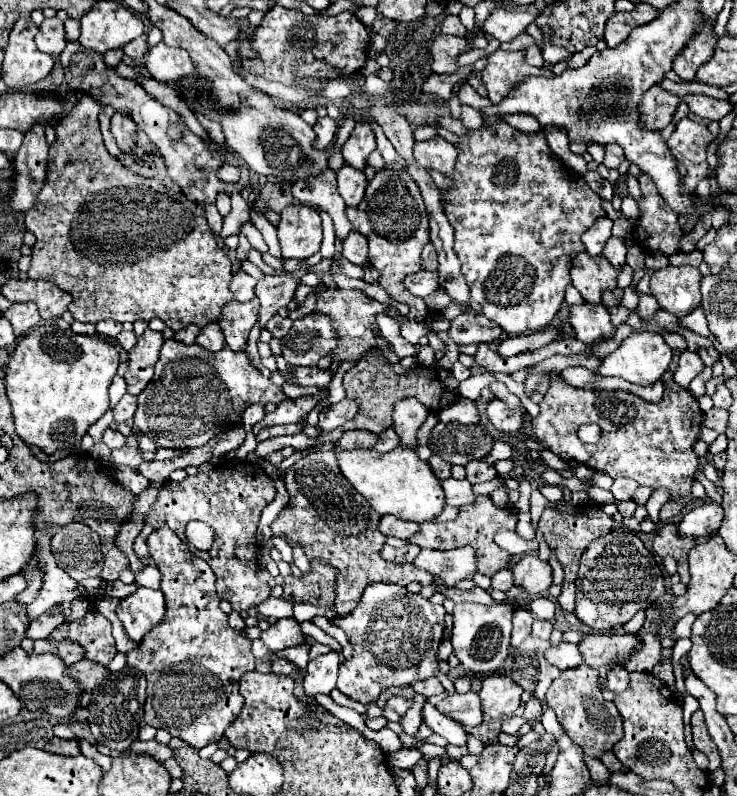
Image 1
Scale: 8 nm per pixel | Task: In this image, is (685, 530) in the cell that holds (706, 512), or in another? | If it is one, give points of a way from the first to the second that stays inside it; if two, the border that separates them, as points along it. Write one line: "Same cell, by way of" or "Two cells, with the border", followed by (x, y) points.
Same cell, by way of (696, 522)

